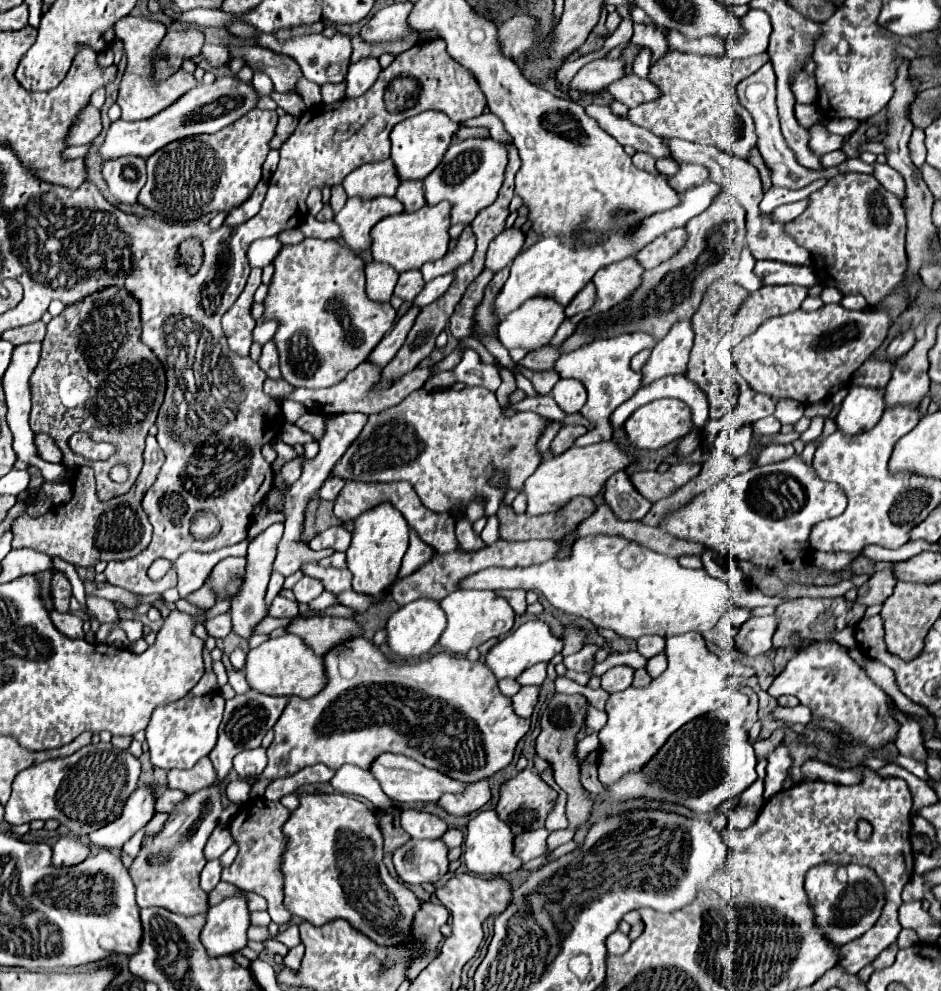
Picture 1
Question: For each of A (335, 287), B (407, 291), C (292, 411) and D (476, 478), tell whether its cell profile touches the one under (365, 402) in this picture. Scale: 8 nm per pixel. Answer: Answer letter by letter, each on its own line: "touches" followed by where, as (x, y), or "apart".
A: touches (333, 384)
B: apart
C: touches (297, 401)
D: touches (396, 403)

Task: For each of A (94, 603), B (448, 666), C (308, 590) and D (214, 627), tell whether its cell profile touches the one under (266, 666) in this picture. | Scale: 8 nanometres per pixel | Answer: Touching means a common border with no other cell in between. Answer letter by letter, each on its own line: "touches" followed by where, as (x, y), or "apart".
A: apart
B: touches (321, 690)
C: apart
D: apart

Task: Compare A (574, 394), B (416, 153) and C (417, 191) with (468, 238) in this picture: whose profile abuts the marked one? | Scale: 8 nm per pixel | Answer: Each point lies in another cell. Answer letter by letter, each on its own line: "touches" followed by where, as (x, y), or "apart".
A: apart
B: apart
C: apart

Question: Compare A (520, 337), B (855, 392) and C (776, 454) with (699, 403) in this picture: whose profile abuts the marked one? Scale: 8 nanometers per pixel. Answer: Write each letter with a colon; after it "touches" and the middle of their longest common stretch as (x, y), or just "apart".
A: apart
B: apart
C: apart

